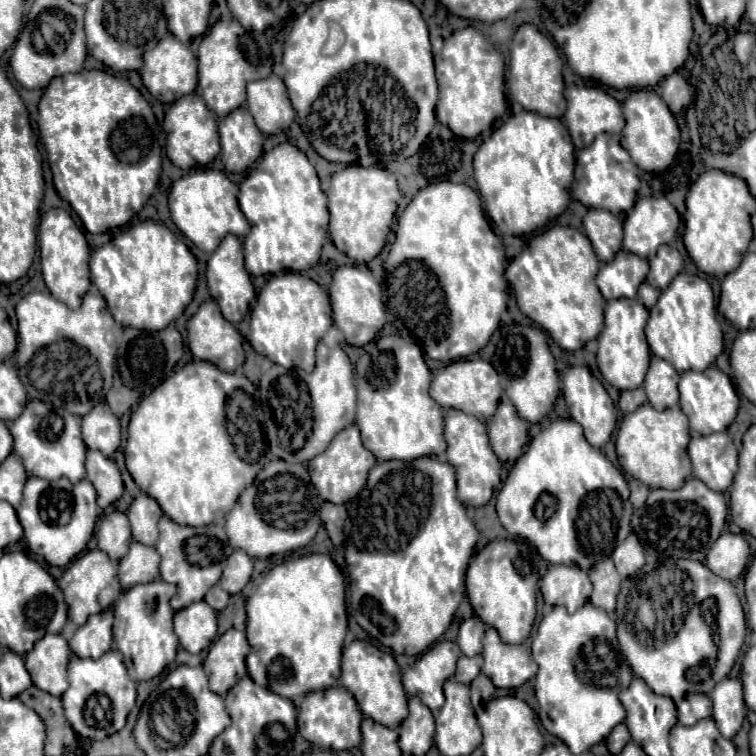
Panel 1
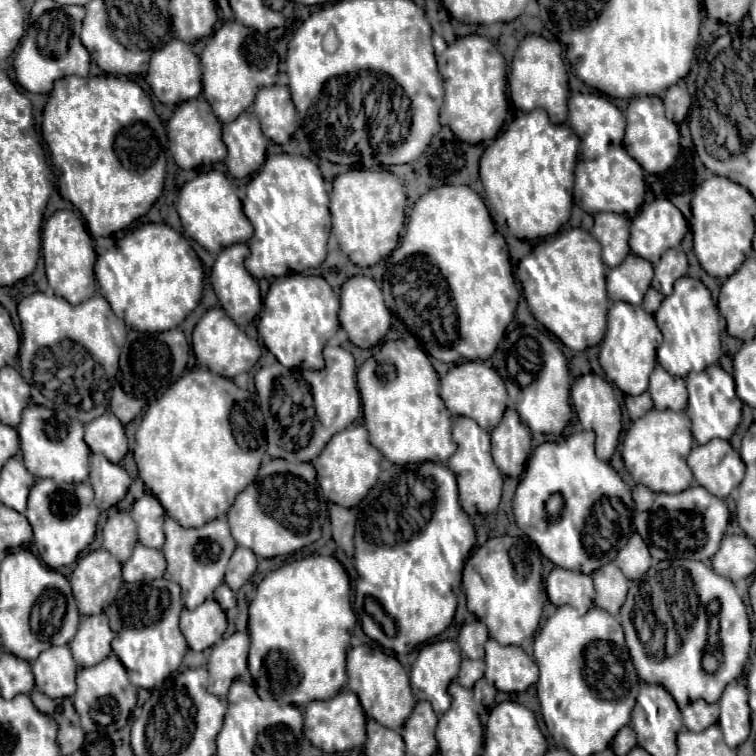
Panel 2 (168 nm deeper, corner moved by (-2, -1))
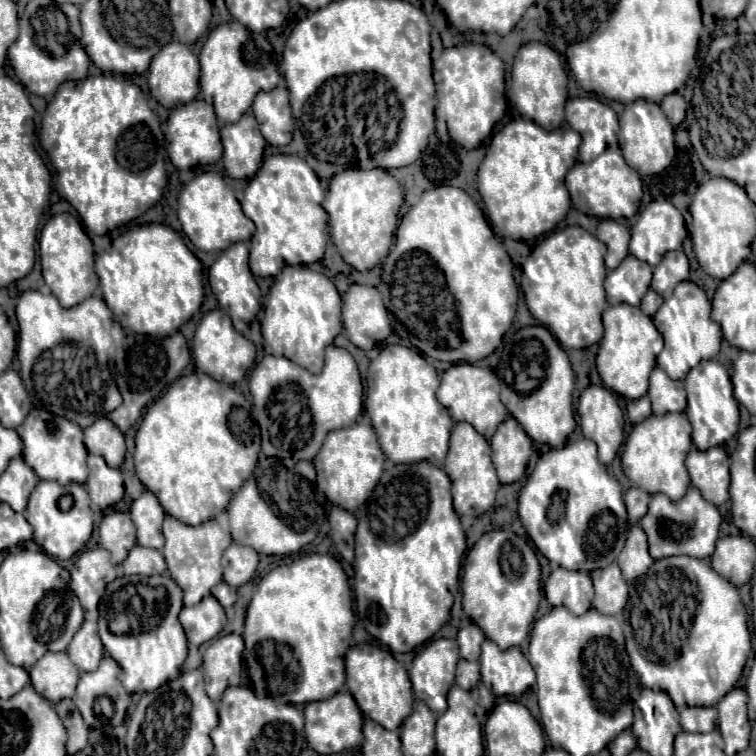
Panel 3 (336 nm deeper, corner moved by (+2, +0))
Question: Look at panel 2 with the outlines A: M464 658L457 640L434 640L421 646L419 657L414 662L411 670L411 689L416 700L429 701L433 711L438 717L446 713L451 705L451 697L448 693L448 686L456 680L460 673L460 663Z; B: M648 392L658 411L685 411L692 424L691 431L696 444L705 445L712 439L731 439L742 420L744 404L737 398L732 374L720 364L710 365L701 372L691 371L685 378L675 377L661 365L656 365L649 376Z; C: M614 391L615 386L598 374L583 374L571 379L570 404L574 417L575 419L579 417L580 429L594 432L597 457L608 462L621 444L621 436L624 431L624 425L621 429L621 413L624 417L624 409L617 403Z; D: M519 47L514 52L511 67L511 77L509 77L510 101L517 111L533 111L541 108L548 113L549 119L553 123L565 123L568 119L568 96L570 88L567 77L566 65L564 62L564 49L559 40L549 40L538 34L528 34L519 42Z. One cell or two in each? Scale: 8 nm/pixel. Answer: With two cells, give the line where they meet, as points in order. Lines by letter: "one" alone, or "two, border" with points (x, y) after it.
A: one
B: two, border (684, 378), (687, 392), (685, 410)
C: one
D: one

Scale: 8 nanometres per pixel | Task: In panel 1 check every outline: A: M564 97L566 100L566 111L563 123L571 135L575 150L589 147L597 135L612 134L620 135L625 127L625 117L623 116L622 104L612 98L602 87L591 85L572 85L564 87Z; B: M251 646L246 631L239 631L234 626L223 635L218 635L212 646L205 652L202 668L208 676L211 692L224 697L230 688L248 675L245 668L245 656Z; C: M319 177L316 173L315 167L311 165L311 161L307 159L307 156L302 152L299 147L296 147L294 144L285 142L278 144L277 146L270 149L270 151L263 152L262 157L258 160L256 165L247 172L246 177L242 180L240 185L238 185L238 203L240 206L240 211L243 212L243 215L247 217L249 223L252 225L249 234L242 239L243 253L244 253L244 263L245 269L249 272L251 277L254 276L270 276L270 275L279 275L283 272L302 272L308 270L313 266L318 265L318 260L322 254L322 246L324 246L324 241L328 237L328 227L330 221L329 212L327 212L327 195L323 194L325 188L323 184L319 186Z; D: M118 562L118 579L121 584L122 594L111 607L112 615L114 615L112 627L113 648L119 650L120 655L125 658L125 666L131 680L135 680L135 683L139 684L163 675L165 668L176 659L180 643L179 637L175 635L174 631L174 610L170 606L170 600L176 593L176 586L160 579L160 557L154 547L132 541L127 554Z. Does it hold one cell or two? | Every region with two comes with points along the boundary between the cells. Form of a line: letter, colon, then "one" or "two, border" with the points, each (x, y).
A: one
B: one
C: one
D: two, border (159, 579), (135, 583), (122, 591)

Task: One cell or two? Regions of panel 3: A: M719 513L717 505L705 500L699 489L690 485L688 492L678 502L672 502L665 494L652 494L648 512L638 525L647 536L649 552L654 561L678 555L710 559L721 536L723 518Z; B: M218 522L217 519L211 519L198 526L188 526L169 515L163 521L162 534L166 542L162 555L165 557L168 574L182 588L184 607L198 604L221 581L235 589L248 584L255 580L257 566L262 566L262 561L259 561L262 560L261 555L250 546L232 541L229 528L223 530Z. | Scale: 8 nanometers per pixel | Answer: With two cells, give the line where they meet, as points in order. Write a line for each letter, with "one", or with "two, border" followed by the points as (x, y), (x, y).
A: one
B: two, border (232, 541), (224, 550), (221, 559), (223, 567), (222, 580)

